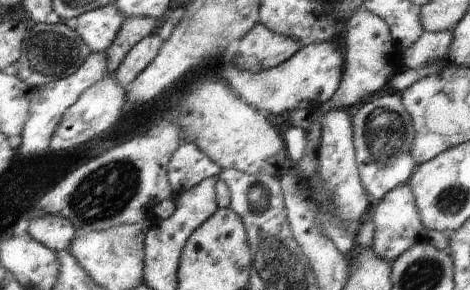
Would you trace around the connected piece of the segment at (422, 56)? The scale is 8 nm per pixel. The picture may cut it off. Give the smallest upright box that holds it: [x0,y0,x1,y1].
[402,31,453,69]

